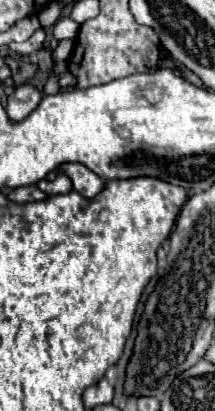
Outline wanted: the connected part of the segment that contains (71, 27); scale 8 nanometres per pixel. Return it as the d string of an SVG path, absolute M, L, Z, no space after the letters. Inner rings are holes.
M60 18L54 26L54 38L64 40L64 38L76 38L78 36L78 24L72 18Z

